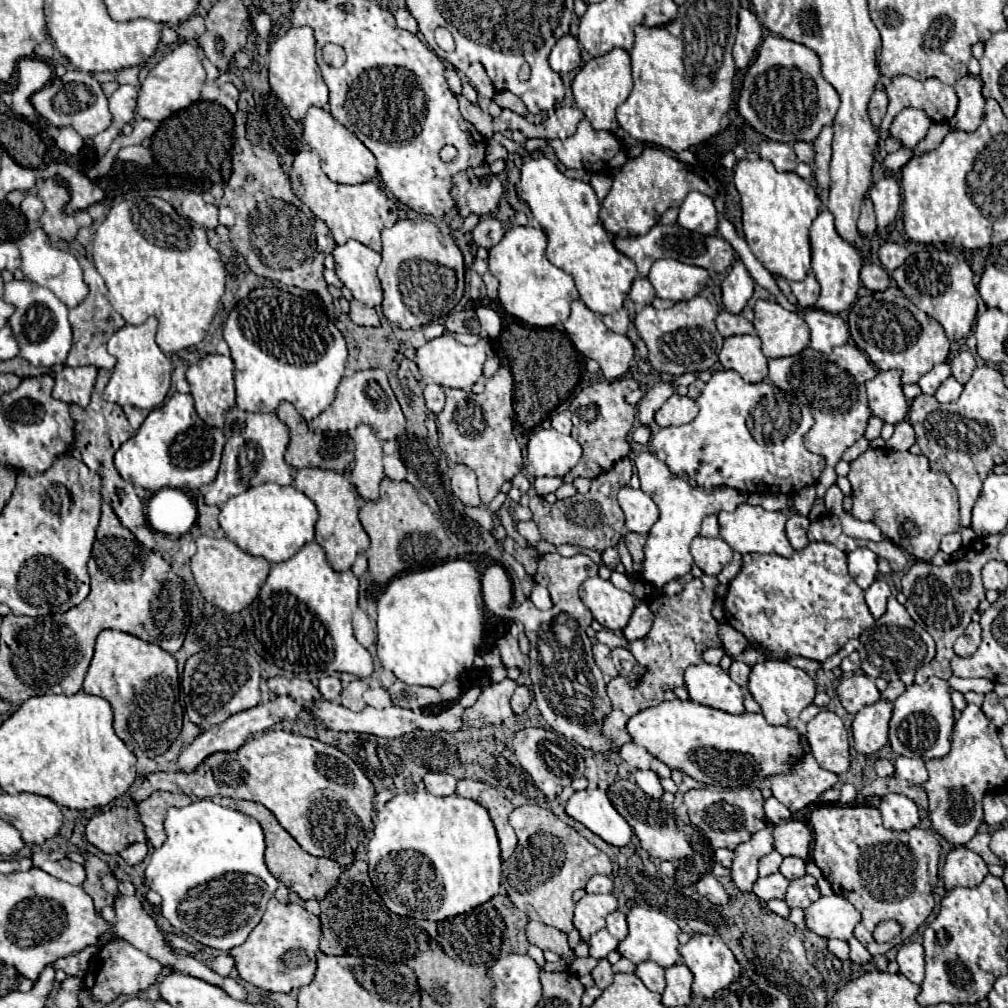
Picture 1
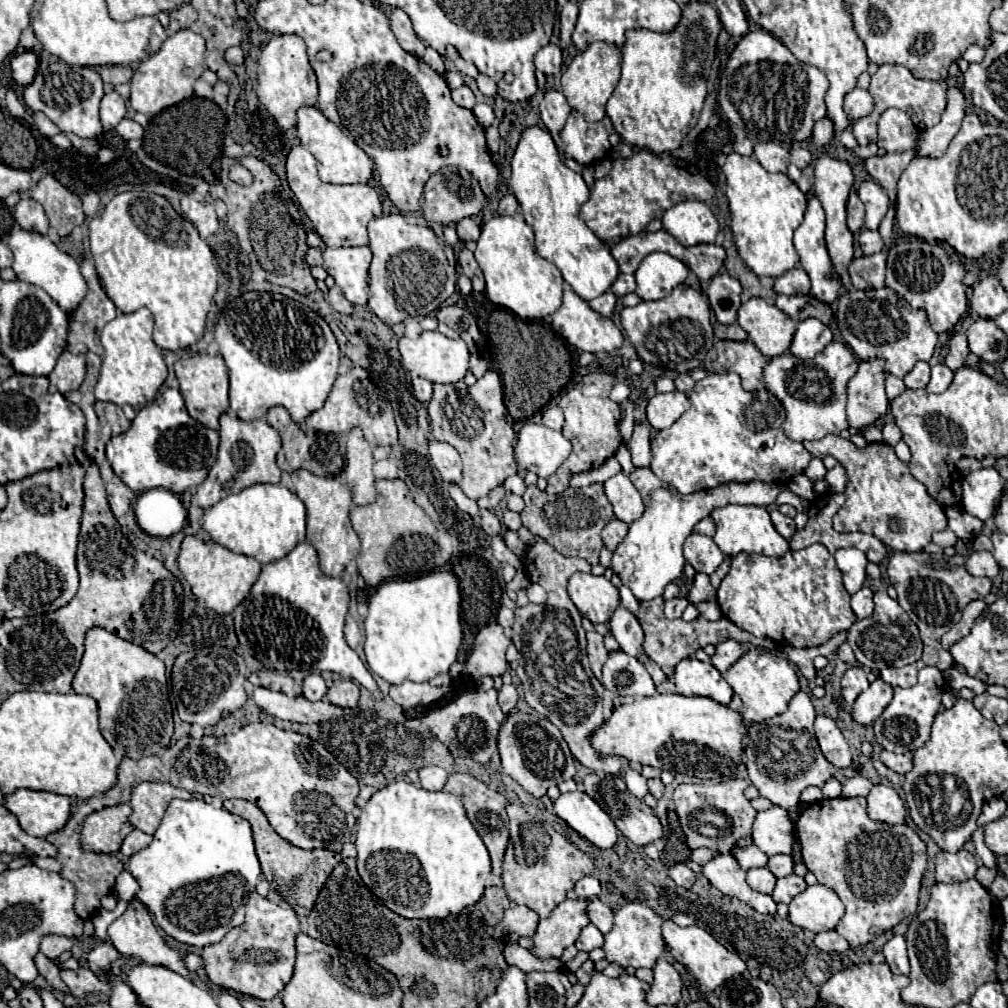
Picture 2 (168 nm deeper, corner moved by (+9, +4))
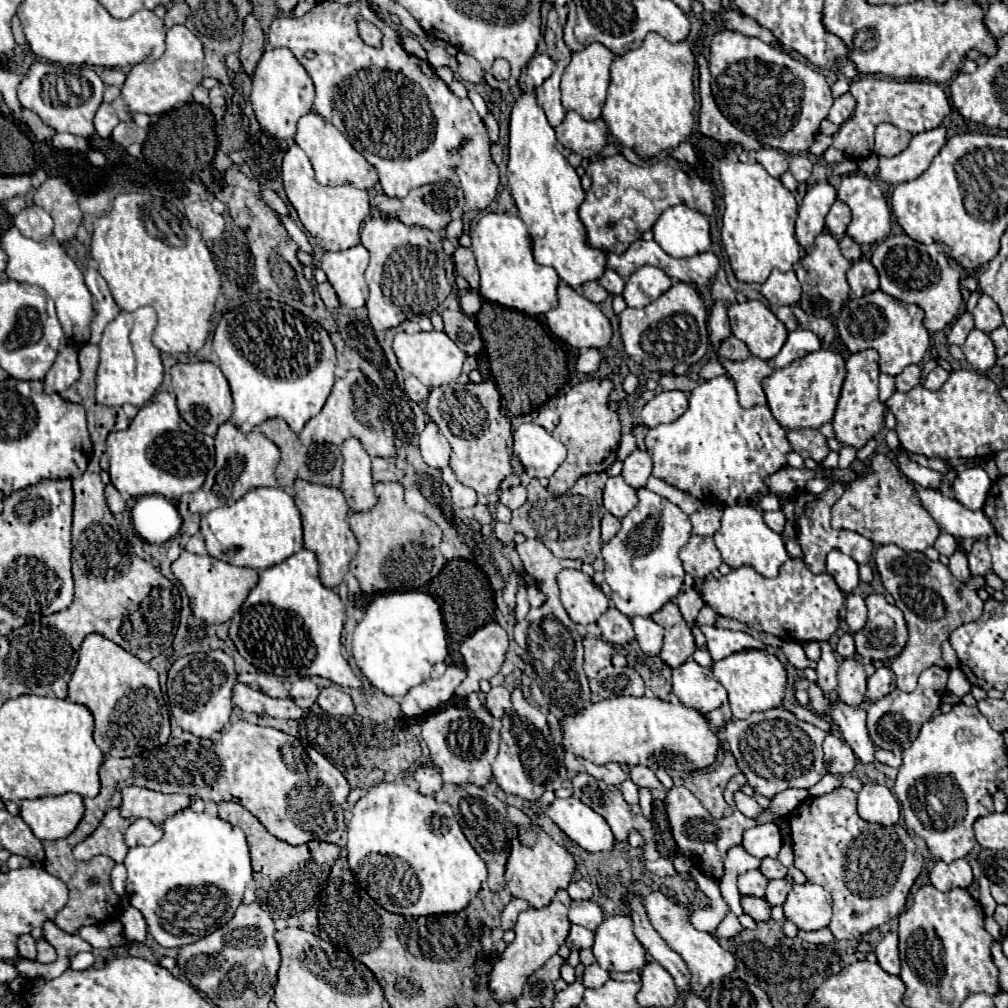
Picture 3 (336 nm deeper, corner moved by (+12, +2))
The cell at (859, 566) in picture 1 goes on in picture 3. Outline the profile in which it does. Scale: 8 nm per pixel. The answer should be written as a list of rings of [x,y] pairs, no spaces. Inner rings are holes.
[[[831,551],[827,555],[827,573],[833,575],[839,589],[851,593],[859,585],[859,565],[841,551]]]

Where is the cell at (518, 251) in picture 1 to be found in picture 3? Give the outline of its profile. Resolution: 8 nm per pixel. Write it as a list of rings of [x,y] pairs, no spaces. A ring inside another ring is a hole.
[[[487,213],[477,221],[471,241],[471,251],[475,249],[473,255],[479,267],[482,298],[527,315],[543,315],[557,307],[557,271],[533,261],[531,237],[527,225],[519,217]]]

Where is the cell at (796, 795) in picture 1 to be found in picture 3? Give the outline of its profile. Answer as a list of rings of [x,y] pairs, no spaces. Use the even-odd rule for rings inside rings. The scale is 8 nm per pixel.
[[[783,707],[755,713],[743,721],[733,719],[725,729],[725,739],[741,773],[747,777],[747,783],[753,787],[753,791],[767,799],[773,799],[777,793],[791,787],[811,789],[827,775],[821,749],[825,735],[825,731],[799,721]]]

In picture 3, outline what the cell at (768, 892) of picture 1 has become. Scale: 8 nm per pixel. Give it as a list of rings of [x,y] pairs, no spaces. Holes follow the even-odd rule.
[[[759,869],[757,871],[747,871],[739,877],[739,893],[741,895],[765,897],[765,887],[767,887],[767,879]]]

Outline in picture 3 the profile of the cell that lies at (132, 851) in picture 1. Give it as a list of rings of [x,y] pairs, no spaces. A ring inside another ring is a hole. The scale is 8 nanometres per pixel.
[[[137,819],[129,825],[125,831],[125,845],[127,847],[137,847],[137,845],[153,845],[161,839],[163,831],[161,827],[153,825],[149,819]]]

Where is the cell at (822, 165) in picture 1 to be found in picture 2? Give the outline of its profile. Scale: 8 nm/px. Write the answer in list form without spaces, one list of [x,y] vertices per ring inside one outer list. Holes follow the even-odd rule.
[[[824,117],[822,121],[818,121],[814,125],[812,139],[814,139],[816,145],[822,145],[822,147],[826,147],[826,145],[830,145],[834,141],[834,125],[832,125],[832,121],[828,117]]]

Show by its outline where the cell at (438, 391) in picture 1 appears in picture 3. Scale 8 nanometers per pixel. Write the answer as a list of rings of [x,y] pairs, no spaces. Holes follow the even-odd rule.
[[[407,377],[405,379],[405,387],[403,390],[415,403],[421,403],[421,401],[425,401],[427,399],[427,395],[429,395],[429,387],[425,387],[419,379],[415,379],[415,377]]]

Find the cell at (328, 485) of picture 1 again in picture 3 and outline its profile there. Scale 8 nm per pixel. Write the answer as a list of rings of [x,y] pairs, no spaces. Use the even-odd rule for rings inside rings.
[[[297,479],[293,485],[293,499],[303,519],[303,537],[305,547],[317,555],[319,577],[325,587],[337,587],[343,581],[343,575],[349,571],[349,563],[357,553],[357,539],[349,529],[349,505],[345,495],[337,487],[315,485],[303,479]]]

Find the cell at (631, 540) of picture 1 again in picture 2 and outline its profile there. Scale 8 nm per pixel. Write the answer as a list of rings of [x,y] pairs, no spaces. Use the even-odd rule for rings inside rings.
[[[612,519],[604,529],[602,529],[602,541],[604,545],[614,551],[614,545],[618,545],[618,541],[622,541],[622,537],[626,537],[626,529],[628,525],[620,519]]]

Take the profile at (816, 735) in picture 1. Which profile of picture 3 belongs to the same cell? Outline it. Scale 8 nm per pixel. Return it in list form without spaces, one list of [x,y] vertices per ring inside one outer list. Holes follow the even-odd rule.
[[[829,733],[823,741],[823,751],[825,751],[825,767],[829,773],[845,775],[853,771],[857,763],[855,753],[851,751],[851,747],[847,747],[847,743],[843,743],[841,737]]]

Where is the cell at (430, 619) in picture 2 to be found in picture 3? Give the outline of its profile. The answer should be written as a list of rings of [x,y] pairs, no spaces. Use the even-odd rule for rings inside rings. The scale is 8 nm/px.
[[[391,591],[377,595],[365,611],[363,621],[355,627],[353,633],[353,657],[361,673],[371,681],[371,685],[385,695],[403,697],[411,687],[429,679],[429,673],[435,663],[445,661],[447,657],[447,631],[437,597],[423,591]]]

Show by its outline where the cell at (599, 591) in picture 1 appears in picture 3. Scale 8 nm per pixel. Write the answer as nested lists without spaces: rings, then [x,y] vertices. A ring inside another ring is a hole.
[[[565,569],[557,575],[557,583],[563,607],[567,609],[571,621],[581,625],[597,623],[597,619],[609,609],[609,599],[589,575]]]

